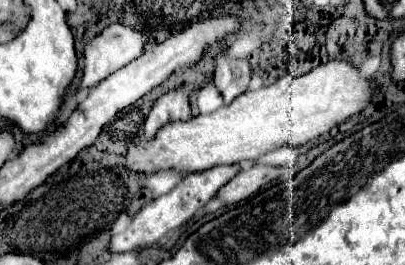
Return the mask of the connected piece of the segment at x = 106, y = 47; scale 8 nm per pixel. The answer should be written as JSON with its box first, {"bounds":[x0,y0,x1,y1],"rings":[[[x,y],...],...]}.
{"bounds":[77,23,147,91],"rings":[[[113,23],[109,27],[105,27],[99,35],[95,35],[83,49],[83,57],[85,57],[85,69],[83,69],[83,77],[79,79],[77,91],[89,89],[93,85],[97,85],[99,81],[103,81],[105,77],[109,77],[113,71],[117,71],[119,67],[131,63],[133,59],[137,59],[143,53],[143,47],[147,43],[145,31],[139,27],[125,27],[121,23]]]}

